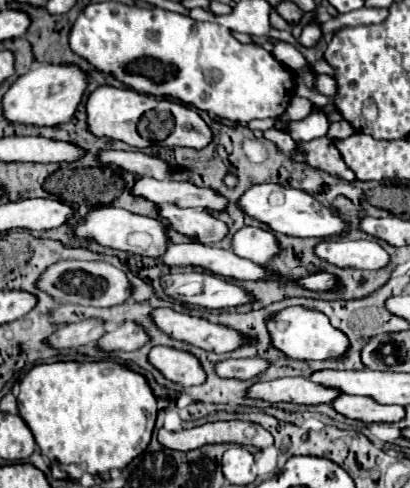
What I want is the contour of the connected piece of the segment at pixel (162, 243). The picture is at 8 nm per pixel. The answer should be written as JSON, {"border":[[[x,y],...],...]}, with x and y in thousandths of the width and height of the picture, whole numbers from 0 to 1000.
{"border":[[[251,422],[251,426],[227,426],[193,459],[178,467],[178,484],[198,492],[232,492],[246,504],[280,508],[280,512],[305,512],[320,520],[339,525],[368,525],[388,529],[398,512],[407,508],[407,484],[402,484],[402,463],[378,451],[378,447],[349,447],[339,439],[320,439],[310,430],[290,430],[276,422]]]}

